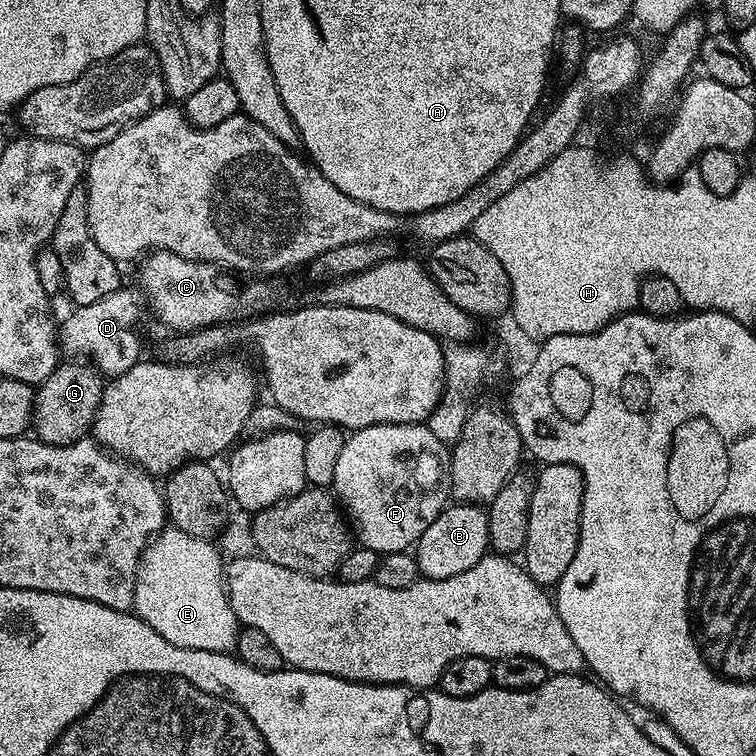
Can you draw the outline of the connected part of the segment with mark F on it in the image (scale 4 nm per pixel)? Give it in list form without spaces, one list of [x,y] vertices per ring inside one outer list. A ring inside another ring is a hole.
[[[379,424],[355,429],[344,441],[331,482],[355,539],[363,547],[381,554],[409,551],[426,526],[430,526],[430,522],[434,522],[449,503],[450,492],[446,487],[449,463],[449,449],[434,438],[424,424]]]

